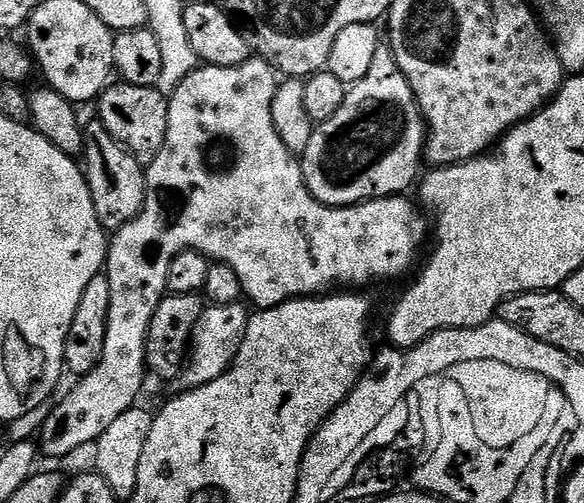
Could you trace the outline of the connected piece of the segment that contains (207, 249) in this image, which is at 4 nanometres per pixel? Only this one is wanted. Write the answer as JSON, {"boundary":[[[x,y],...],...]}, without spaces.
{"boundary":[[[250,59],[238,67],[214,67],[213,65],[199,67],[193,70],[168,98],[166,143],[162,143],[162,151],[158,151],[152,164],[147,166],[144,207],[140,210],[140,215],[136,220],[115,230],[110,237],[106,262],[106,276],[110,283],[110,315],[106,327],[106,347],[102,347],[102,359],[98,363],[98,367],[94,367],[94,371],[79,378],[75,382],[76,386],[60,402],[52,405],[50,419],[46,419],[46,423],[40,428],[38,434],[38,449],[43,456],[45,453],[48,457],[68,457],[71,453],[78,452],[83,445],[91,446],[102,435],[102,431],[106,431],[106,427],[110,427],[110,423],[114,423],[114,419],[118,419],[118,415],[122,415],[122,411],[133,408],[139,402],[136,400],[139,399],[140,392],[144,389],[144,377],[146,378],[144,360],[146,359],[146,335],[150,327],[150,319],[158,307],[160,298],[165,296],[168,287],[166,275],[170,275],[170,263],[182,251],[196,249],[202,256],[207,257],[209,262],[234,267],[234,272],[238,274],[238,280],[242,282],[244,288],[243,296],[249,297],[247,300],[253,306],[256,304],[257,310],[278,307],[282,303],[293,301],[295,297],[320,295],[333,287],[360,285],[363,281],[374,280],[375,277],[404,277],[408,272],[411,274],[417,268],[416,256],[419,255],[420,244],[424,241],[425,217],[425,214],[418,208],[417,202],[415,200],[407,201],[409,199],[407,196],[397,195],[395,197],[375,197],[373,201],[361,201],[359,205],[343,207],[323,205],[306,187],[304,171],[297,154],[292,153],[286,147],[286,143],[282,143],[282,139],[278,139],[278,131],[274,131],[270,103],[274,103],[274,91],[277,84],[278,74],[269,61]]]}

